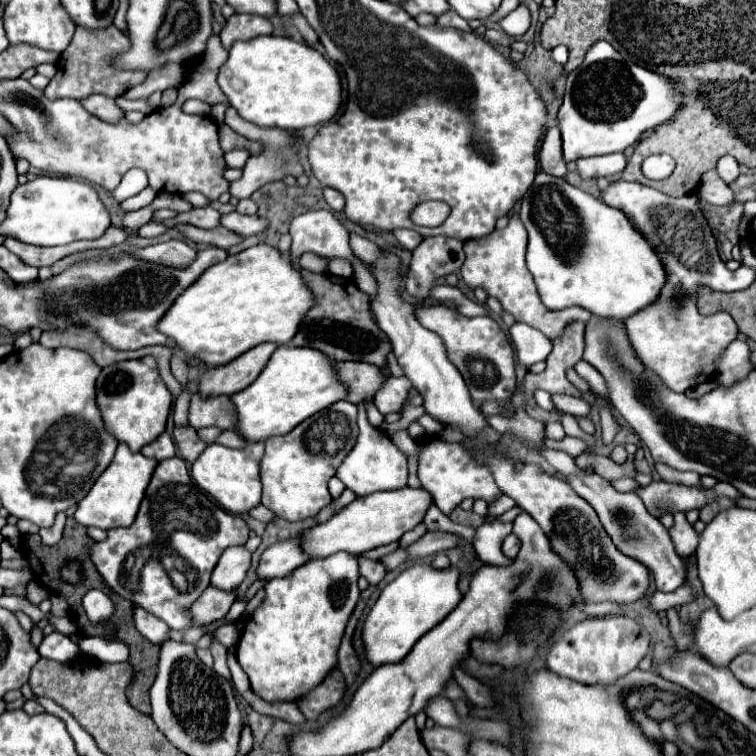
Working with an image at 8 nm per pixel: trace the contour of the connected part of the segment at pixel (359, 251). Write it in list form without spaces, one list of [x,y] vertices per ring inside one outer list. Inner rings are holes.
[[[350,234],[350,246],[352,246],[352,250],[354,250],[354,254],[364,262],[364,264],[370,264],[372,262],[372,258],[378,258],[378,252],[380,252],[380,248],[372,242],[372,240],[368,240],[368,238],[364,238],[364,236],[358,236],[358,234]]]

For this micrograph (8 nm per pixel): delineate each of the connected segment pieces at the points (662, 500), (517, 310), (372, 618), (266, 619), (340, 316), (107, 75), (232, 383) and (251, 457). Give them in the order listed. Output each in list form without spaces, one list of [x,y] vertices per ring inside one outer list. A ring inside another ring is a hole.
[[[652,482],[646,488],[640,488],[636,492],[642,502],[646,504],[648,512],[656,518],[662,514],[674,514],[674,512],[688,512],[692,508],[702,508],[716,500],[718,496],[728,496],[730,500],[742,498],[742,494],[732,488],[728,482],[718,482],[714,488],[706,490],[700,486],[684,486],[684,484],[672,484],[672,482]]]
[[[518,214],[510,216],[510,224],[504,230],[494,230],[492,234],[480,238],[480,240],[472,240],[466,242],[464,252],[466,252],[466,262],[464,268],[460,270],[464,282],[470,288],[486,288],[486,292],[494,298],[500,300],[502,308],[508,310],[516,322],[524,322],[536,330],[540,330],[544,336],[548,336],[550,340],[554,340],[556,336],[560,336],[560,332],[564,330],[566,324],[570,324],[572,320],[582,320],[588,322],[590,320],[590,312],[580,308],[580,306],[570,306],[564,310],[550,310],[542,304],[538,292],[536,292],[536,284],[534,278],[530,274],[530,270],[526,268],[526,232],[524,226],[520,224]]]
[[[414,564],[400,572],[396,580],[392,580],[382,590],[364,622],[364,644],[368,660],[374,666],[400,662],[428,630],[440,624],[460,604],[462,592],[458,588],[458,578],[458,568],[436,570],[432,564]]]
[[[348,552],[314,558],[288,576],[270,580],[264,590],[266,598],[246,622],[236,658],[262,700],[296,702],[338,664],[338,648],[360,598],[358,560]]]
[[[302,270],[302,276],[316,296],[316,306],[302,320],[298,336],[292,340],[292,344],[322,350],[324,354],[340,362],[362,360],[362,362],[370,362],[376,366],[386,366],[388,354],[392,352],[392,344],[384,332],[380,340],[380,328],[368,310],[368,294],[360,292],[356,284],[350,280],[350,304],[348,304],[348,280],[346,278],[334,276],[334,292],[332,292],[332,274],[312,274],[308,270]]]
[[[76,26],[76,34],[74,34],[70,46],[60,54],[60,60],[56,62],[58,72],[46,86],[44,94],[50,100],[54,100],[54,98],[80,100],[90,94],[104,94],[104,96],[112,96],[112,98],[122,96],[128,88],[140,84],[146,78],[146,72],[116,72],[116,68],[112,68],[108,64],[108,60],[116,52],[124,52],[124,48],[128,48],[128,38],[124,32],[120,32],[114,26],[102,28],[102,30],[90,30],[84,26]]]
[[[264,342],[256,348],[250,348],[248,352],[244,352],[242,356],[238,356],[236,360],[222,364],[222,366],[214,366],[208,368],[200,380],[198,380],[198,390],[202,396],[220,396],[224,394],[224,390],[232,390],[226,394],[236,394],[244,388],[248,388],[264,370],[264,366],[268,364],[272,352],[278,348],[278,344],[272,342]]]
[[[254,442],[248,448],[234,450],[222,444],[210,444],[192,464],[192,480],[200,490],[210,495],[218,505],[228,512],[242,514],[260,504],[260,460],[264,456],[264,442]]]

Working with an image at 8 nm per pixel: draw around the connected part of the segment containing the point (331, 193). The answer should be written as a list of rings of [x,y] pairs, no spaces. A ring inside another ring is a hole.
[[[324,188],[324,200],[328,202],[328,206],[332,210],[342,210],[344,208],[344,196],[340,196],[340,192],[336,192],[332,188]]]

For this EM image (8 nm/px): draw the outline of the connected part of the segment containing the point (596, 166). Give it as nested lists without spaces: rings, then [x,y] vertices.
[[[604,154],[604,156],[592,156],[592,158],[580,158],[578,172],[584,180],[588,178],[600,178],[600,176],[616,176],[626,166],[624,154]]]

